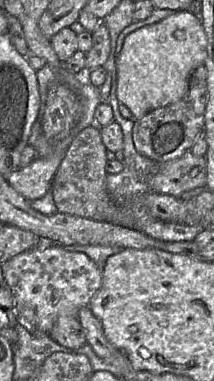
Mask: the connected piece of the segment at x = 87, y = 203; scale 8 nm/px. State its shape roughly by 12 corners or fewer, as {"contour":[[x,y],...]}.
{"contour":[[91,125],[54,175],[57,211],[133,230],[106,186],[106,147]]}

